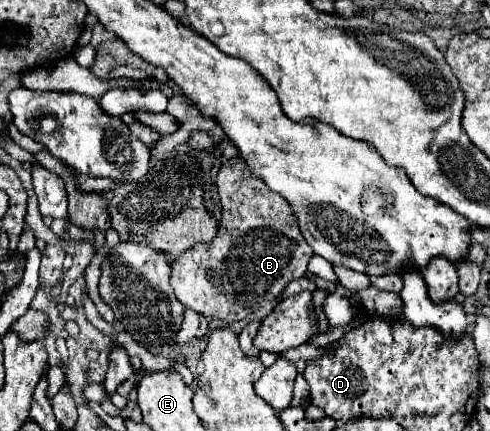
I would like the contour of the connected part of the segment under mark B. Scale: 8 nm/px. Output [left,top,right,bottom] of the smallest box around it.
[171,157,315,325]

